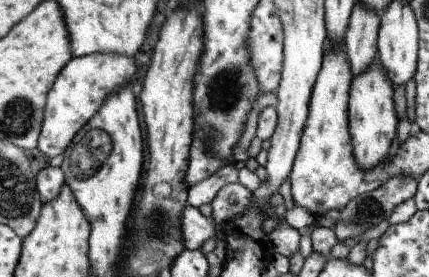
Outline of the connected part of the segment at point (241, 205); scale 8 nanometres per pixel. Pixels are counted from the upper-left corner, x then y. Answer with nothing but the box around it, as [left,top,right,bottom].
[210,182,252,225]

